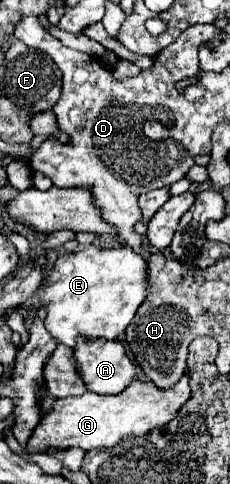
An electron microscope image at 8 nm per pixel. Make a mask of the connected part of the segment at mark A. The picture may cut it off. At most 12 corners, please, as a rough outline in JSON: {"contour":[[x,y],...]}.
{"contour":[[85,341],[73,355],[87,389],[117,395],[137,379],[119,341]]}

